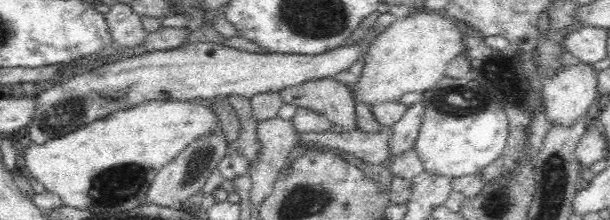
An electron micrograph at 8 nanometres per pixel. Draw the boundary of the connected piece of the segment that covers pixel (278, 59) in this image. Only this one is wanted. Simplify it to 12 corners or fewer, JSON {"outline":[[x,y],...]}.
{"outline":[[203,40],[67,77],[33,99],[41,146],[117,108],[333,78],[369,41],[319,54]]}

